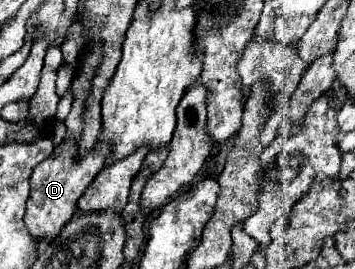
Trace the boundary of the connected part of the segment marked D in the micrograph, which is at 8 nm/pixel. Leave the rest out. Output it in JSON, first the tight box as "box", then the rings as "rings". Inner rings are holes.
{"box":[23,46,103,242],"rings":[[[93,46],[93,50],[87,50],[87,54],[83,56],[79,72],[71,84],[75,102],[73,102],[73,108],[71,108],[67,120],[65,120],[67,134],[65,134],[63,142],[59,146],[55,146],[55,152],[47,160],[43,160],[31,174],[31,196],[27,200],[27,212],[25,212],[23,222],[29,230],[29,234],[33,238],[37,238],[39,242],[53,242],[53,238],[57,238],[61,228],[75,214],[77,200],[81,198],[85,188],[93,182],[93,178],[99,174],[99,170],[103,168],[101,154],[97,154],[97,150],[91,150],[91,154],[87,158],[83,158],[81,162],[77,162],[77,158],[75,158],[77,156],[77,138],[79,138],[81,126],[83,126],[81,114],[85,112],[85,98],[89,96],[93,70],[97,68],[99,60],[101,60],[101,46]]]}

